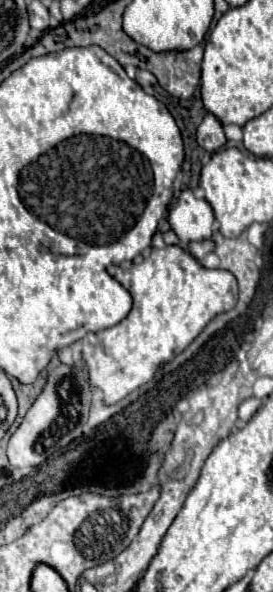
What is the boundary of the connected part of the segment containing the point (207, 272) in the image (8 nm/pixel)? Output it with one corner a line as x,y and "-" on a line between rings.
178,245
152,249
138,265
110,265
108,273
130,291
134,305
128,317
118,325
88,333
82,339
88,381
94,389
102,391
104,405
116,405
154,379
164,361
172,361
180,355
214,319
214,315
230,311
238,301
236,279
230,271
204,269

